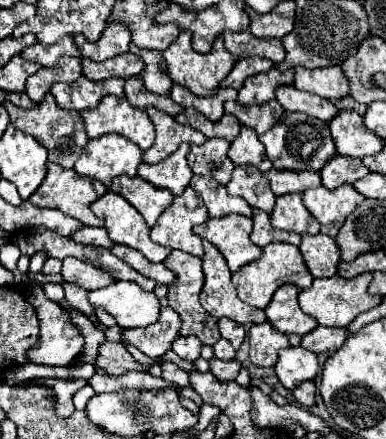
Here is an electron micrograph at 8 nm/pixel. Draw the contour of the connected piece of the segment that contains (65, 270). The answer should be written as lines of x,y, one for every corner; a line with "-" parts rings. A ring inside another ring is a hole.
65,258
63,268
61,268
61,276
65,282
79,284
85,290
95,290
95,288
107,286
113,282
113,278
107,272
103,272
79,258

